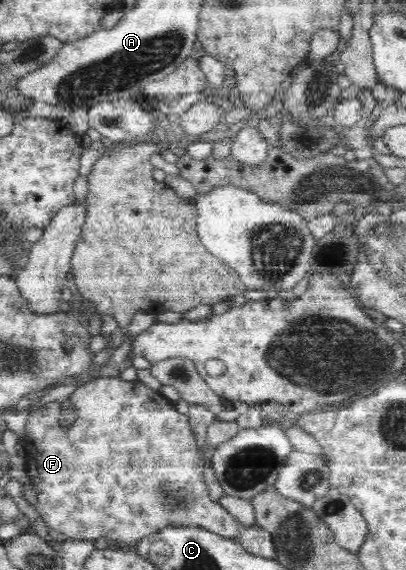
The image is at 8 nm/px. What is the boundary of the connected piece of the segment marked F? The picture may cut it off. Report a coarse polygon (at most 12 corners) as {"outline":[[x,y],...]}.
{"outline":[[96,378],[30,414],[36,510],[131,549],[168,526],[234,538],[189,417]]}

